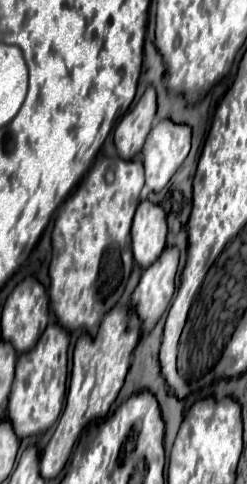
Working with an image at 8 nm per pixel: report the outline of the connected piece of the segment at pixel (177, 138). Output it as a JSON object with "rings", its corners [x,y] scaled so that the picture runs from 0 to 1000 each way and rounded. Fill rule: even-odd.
{"rings":[[[688,244],[648,248],[575,306],[575,335],[591,351],[591,384],[615,397],[656,393],[696,360],[729,347],[769,310],[777,264],[713,256]]]}

